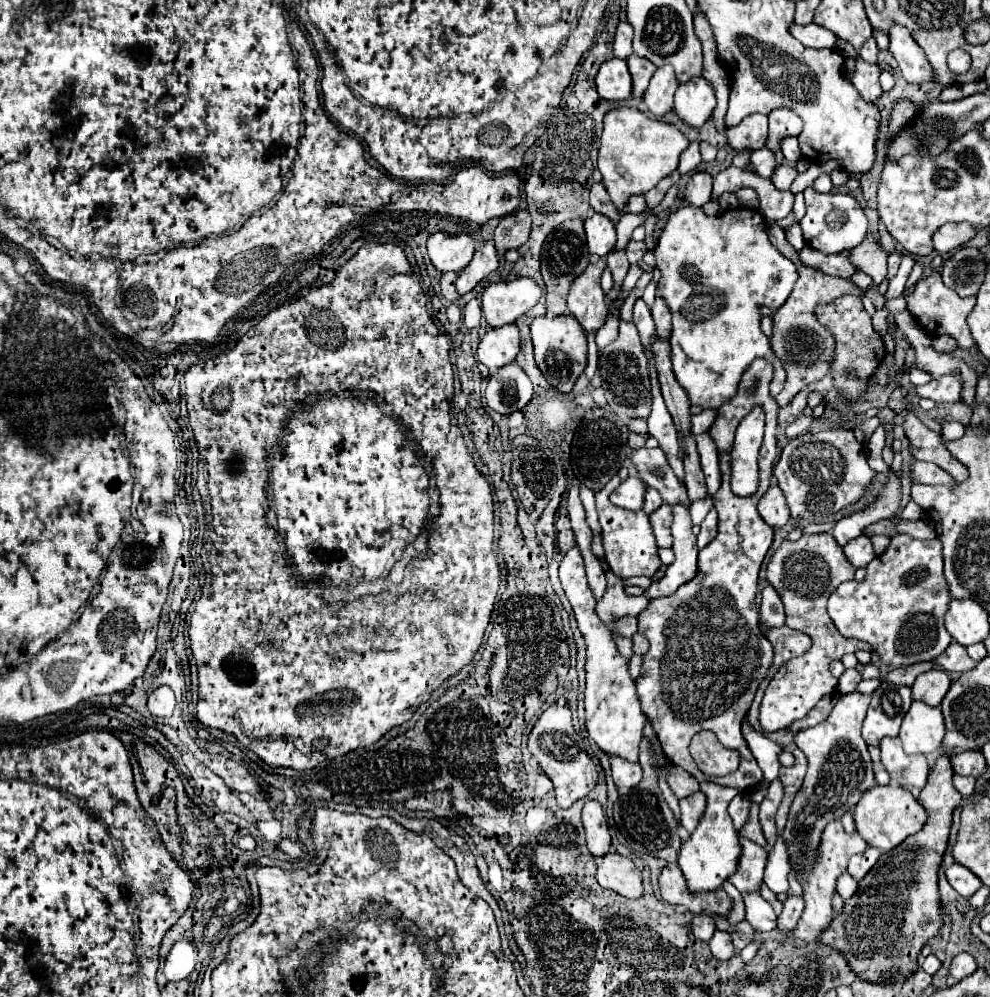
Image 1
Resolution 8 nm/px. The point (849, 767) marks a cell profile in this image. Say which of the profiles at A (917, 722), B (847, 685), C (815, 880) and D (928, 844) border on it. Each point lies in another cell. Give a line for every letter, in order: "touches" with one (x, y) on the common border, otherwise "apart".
A: apart
B: touches (848, 693)
C: touches (820, 847)
D: apart

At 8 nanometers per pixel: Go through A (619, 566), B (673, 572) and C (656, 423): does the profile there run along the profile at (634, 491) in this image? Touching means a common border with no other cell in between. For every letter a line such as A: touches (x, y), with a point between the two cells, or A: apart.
A: touches (620, 506)
B: apart
C: apart

